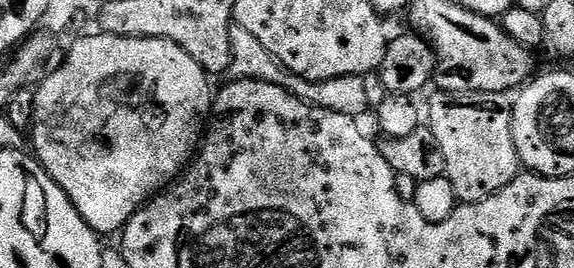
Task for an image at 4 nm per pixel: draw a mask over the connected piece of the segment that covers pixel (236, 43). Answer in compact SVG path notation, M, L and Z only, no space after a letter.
M237 29L230 32L230 50L232 56L232 67L234 63L234 75L247 79L260 79L263 83L275 83L280 89L288 94L295 95L300 101L311 103L314 107L323 107L332 113L340 113L351 117L359 117L366 111L370 103L370 91L366 88L367 80L361 75L349 75L348 77L332 77L328 81L308 81L296 73L286 70L282 64L277 63L274 58L252 37L252 33Z

